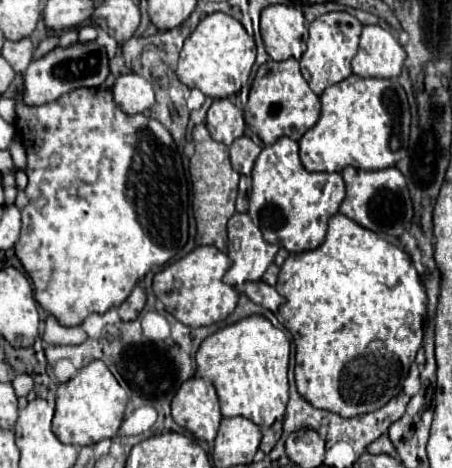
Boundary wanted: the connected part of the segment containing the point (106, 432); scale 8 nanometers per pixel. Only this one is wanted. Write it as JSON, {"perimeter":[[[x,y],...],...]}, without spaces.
{"perimeter":[[[93,360],[77,372],[75,378],[57,388],[57,406],[53,416],[53,432],[63,444],[89,446],[103,438],[113,438],[121,426],[127,406],[127,394],[109,372],[105,362]]]}

